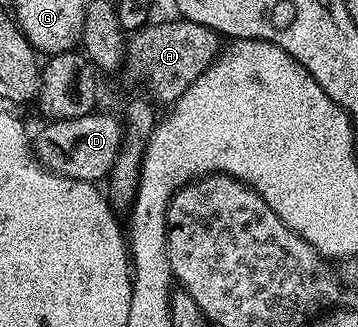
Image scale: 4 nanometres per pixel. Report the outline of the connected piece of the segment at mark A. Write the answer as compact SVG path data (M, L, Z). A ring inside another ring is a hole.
M174 18L174 23L157 23L146 25L136 32L135 39L145 50L145 75L149 78L152 98L158 104L172 105L222 54L217 32L203 25L193 23L191 19Z

